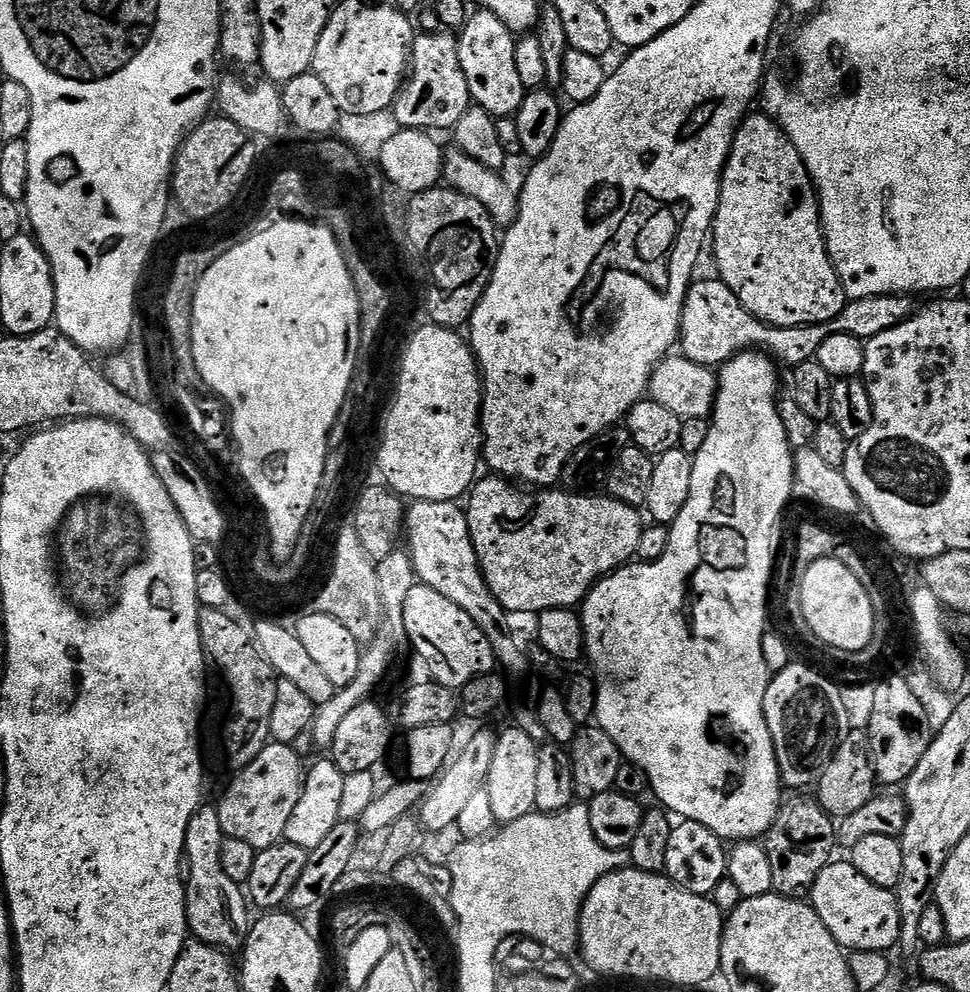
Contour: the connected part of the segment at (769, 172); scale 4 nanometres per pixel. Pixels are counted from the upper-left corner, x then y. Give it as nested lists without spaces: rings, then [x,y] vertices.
[[[767,114],[759,115],[745,116],[740,127],[736,129],[736,136],[732,139],[732,149],[727,162],[724,163],[724,173],[720,179],[720,205],[710,233],[710,252],[712,248],[713,254],[716,255],[716,268],[720,271],[717,272],[719,279],[723,280],[726,286],[730,286],[730,290],[738,298],[738,302],[742,302],[742,306],[746,306],[746,310],[750,310],[750,314],[754,314],[758,319],[764,320],[774,328],[830,322],[835,316],[842,314],[846,297],[836,268],[833,266],[831,258],[828,257],[824,228],[820,225],[820,198],[816,194],[816,185],[812,183],[812,176],[806,170],[806,166],[802,162],[802,154],[798,154],[794,142],[790,142],[790,138],[781,130],[773,117]]]

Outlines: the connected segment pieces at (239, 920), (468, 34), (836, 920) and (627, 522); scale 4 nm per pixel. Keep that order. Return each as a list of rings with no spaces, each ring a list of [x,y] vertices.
[[[202,806],[190,818],[190,826],[186,826],[186,842],[184,855],[186,857],[186,914],[188,915],[188,930],[195,939],[221,950],[243,949],[248,938],[250,919],[249,905],[246,903],[246,892],[243,887],[230,882],[226,870],[222,870],[222,842],[226,839],[222,830],[219,811],[215,807]]]
[[[476,10],[459,29],[458,39],[458,58],[462,58],[462,70],[466,74],[466,83],[470,85],[473,105],[497,118],[515,117],[526,95],[514,63],[517,37],[498,14]]]
[[[829,862],[813,882],[810,893],[812,909],[826,922],[840,947],[853,952],[882,952],[895,949],[899,942],[899,902],[891,888],[874,886],[862,878],[851,862]]]
[[[488,474],[488,477],[477,479],[476,483],[470,489],[470,495],[466,500],[466,515],[468,518],[468,529],[472,535],[474,542],[474,550],[478,554],[478,562],[480,569],[484,575],[484,580],[490,586],[490,590],[494,594],[494,598],[498,598],[498,602],[503,606],[509,614],[516,612],[533,612],[539,614],[546,610],[554,610],[555,608],[575,609],[577,606],[583,605],[584,599],[588,597],[588,591],[594,587],[602,577],[609,576],[611,572],[617,568],[623,568],[635,557],[638,550],[639,538],[645,529],[643,523],[640,524],[641,513],[635,508],[631,508],[628,504],[623,504],[617,500],[613,500],[607,494],[581,494],[579,491],[573,492],[552,492],[556,490],[528,490],[532,492],[519,492],[515,483],[509,482],[507,479],[501,478],[495,474]]]

